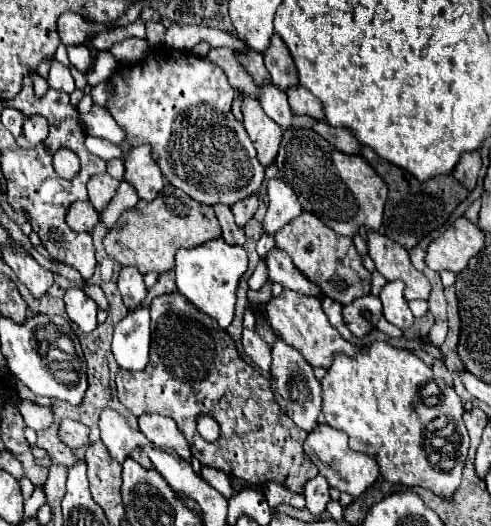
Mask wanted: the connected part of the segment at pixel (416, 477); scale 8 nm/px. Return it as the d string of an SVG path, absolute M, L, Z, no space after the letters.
M372 342L366 352L360 352L360 356L354 358L336 354L328 374L322 378L322 414L328 426L350 436L350 448L376 458L382 478L390 484L420 486L432 490L440 498L450 498L460 486L470 448L470 438L462 420L462 400L452 386L436 378L416 354L386 342Z

